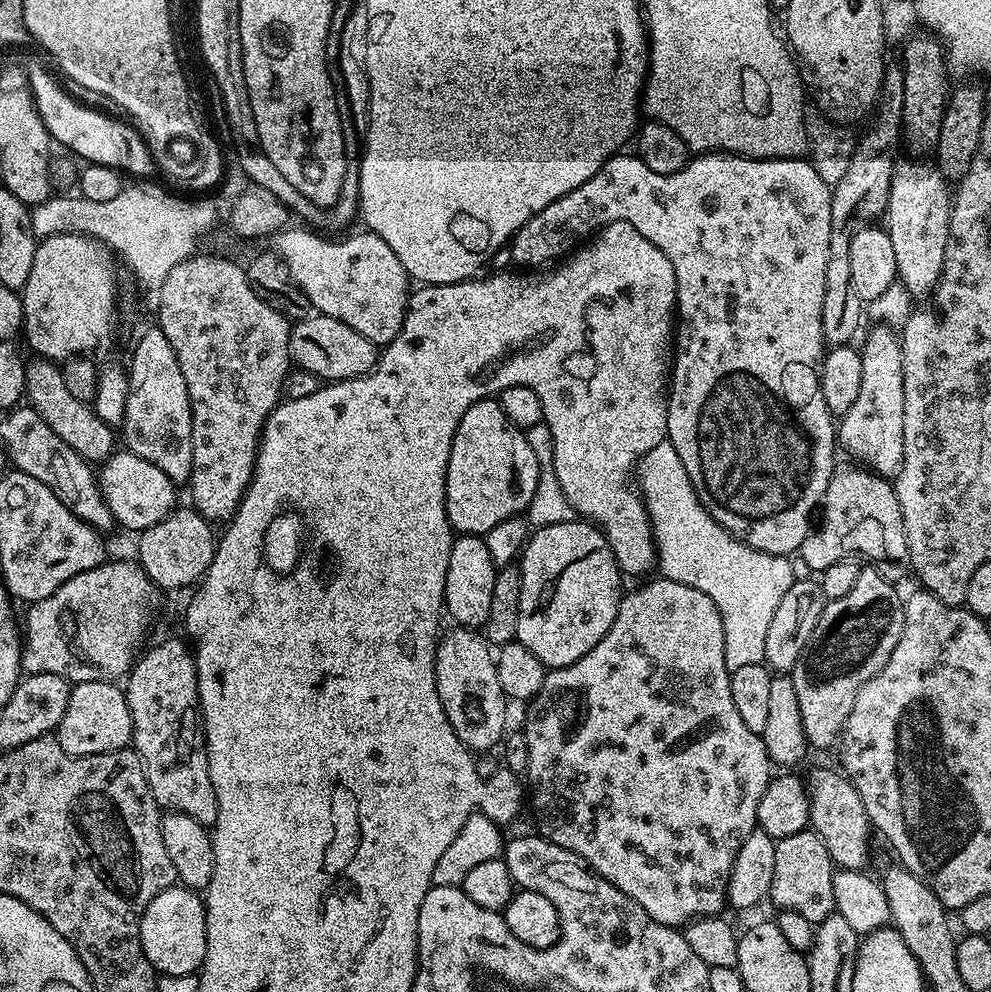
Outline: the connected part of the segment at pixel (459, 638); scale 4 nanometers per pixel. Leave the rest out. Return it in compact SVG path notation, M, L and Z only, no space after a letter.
M459 626L453 627L453 629L453 632L446 633L447 631L445 631L439 637L436 646L436 689L438 690L438 698L442 702L450 726L454 726L454 734L458 734L458 738L466 747L472 749L473 753L481 754L480 752L494 747L495 744L497 747L503 741L506 729L509 727L507 724L510 701L498 682L494 652L488 641L484 639L479 631Z

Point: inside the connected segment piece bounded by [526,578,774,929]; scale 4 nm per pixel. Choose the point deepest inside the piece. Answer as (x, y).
(660, 806)

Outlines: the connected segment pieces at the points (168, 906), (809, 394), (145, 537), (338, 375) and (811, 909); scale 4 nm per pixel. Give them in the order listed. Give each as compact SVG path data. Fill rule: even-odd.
M173 886L162 890L142 914L140 941L146 958L160 974L199 973L206 958L206 914L203 899L193 889Z
M713 150L707 154L693 155L680 172L654 174L650 166L640 161L639 155L624 155L610 157L600 167L598 174L594 174L594 178L582 182L582 186L570 190L570 194L560 200L550 202L546 210L527 220L510 241L512 264L524 270L536 270L547 265L544 264L547 260L559 261L567 257L585 238L591 237L605 224L614 222L630 222L630 226L634 226L642 238L650 238L650 242L654 242L654 246L658 246L658 250L670 258L676 279L675 311L678 313L678 327L674 332L674 363L670 368L667 443L678 450L678 458L682 458L682 466L686 466L686 474L690 474L690 482L704 509L727 532L733 533L736 539L759 552L791 557L808 537L808 519L811 518L812 511L814 516L824 499L824 492L834 475L832 455L836 448L838 452L838 424L826 406L826 398L820 396L820 361L824 359L826 351L822 308L823 296L826 294L826 264L829 261L832 188L824 181L822 174L818 174L815 166L804 158L753 158Z
M177 507L169 516L162 518L162 522L139 533L140 545L136 548L137 554L140 555L138 563L157 589L188 587L191 589L204 579L216 553L218 540L215 535L212 537L213 525L206 517L201 516L195 507L187 507Z
M313 314L304 320L295 321L291 330L288 353L292 356L293 365L319 377L321 381L353 380L365 376L376 365L377 345L358 334L358 330L346 326L346 322L338 322L338 318Z
M805 830L790 834L776 841L774 876L768 896L777 904L777 909L802 914L802 918L806 918L813 926L821 924L827 916L833 915L836 906L833 871L830 854L817 832Z

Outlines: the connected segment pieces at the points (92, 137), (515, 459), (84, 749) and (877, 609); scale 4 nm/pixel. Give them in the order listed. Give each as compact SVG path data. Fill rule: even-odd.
M29 67L27 74L42 122L48 135L59 147L61 144L69 148L73 157L81 156L81 161L89 164L97 164L100 160L116 160L116 152L120 152L120 140L116 140L116 128L108 124L107 111L99 112L96 108L79 104L70 93L64 92L63 86L44 68Z
M499 399L474 402L462 414L450 446L444 505L453 533L483 537L498 522L527 513L539 477L538 458L530 450L527 435L512 424Z
M110 680L75 685L70 694L70 702L66 702L66 714L62 714L62 722L54 733L54 739L71 756L110 754L129 747L132 744L132 719L125 689Z
M867 566L861 567L850 594L825 603L818 626L814 626L790 673L802 710L802 730L806 730L813 749L837 747L858 690L886 666L898 638L902 638L903 625L902 596L882 573Z

